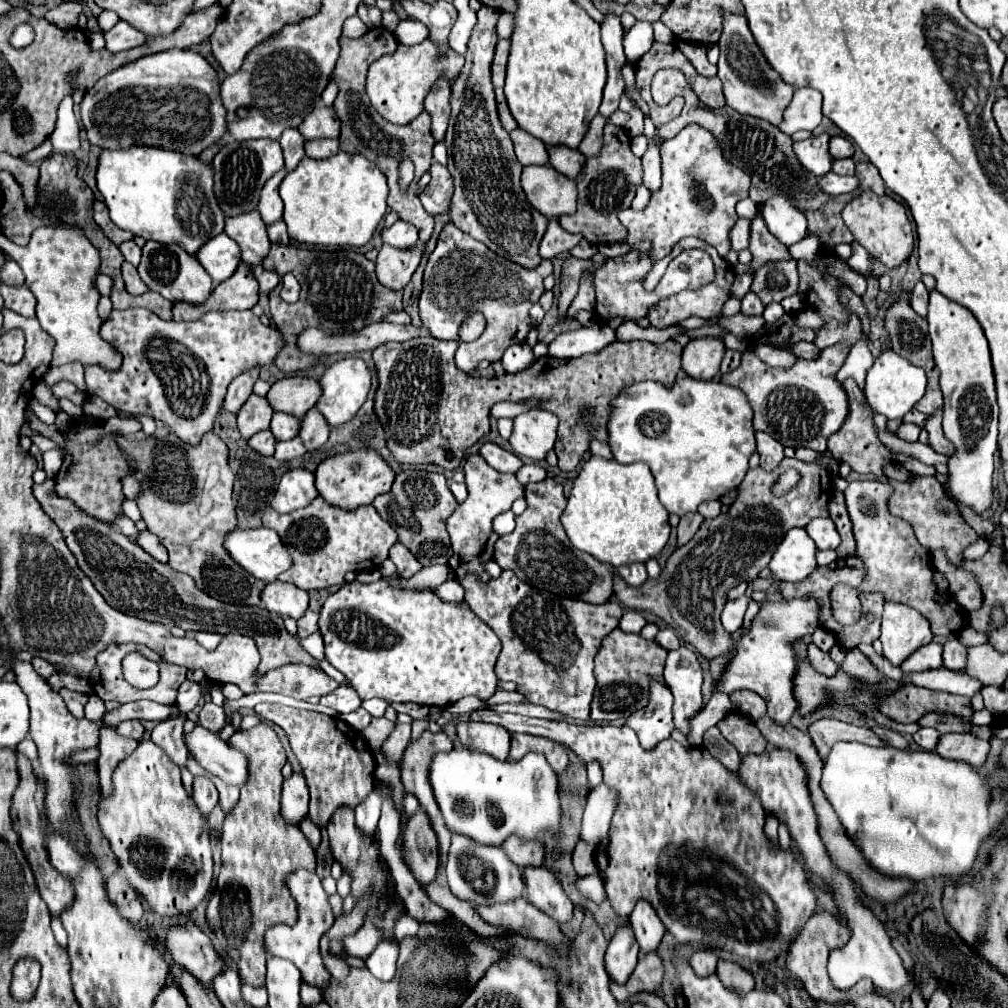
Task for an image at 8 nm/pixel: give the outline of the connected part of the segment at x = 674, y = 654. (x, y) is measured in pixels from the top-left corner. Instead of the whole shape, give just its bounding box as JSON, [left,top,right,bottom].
[663,647,703,733]

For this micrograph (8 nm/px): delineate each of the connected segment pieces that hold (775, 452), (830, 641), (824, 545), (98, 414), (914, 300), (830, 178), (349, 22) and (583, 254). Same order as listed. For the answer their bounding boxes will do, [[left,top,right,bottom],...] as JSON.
[[757,431,783,471],[811,627,837,651],[805,519,841,549],[83,396,118,420],[909,283,929,317],[817,173,857,195],[342,15,369,38],[570,239,598,259]]

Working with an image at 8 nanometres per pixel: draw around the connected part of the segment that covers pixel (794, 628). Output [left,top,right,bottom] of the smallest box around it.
[717,599,819,725]

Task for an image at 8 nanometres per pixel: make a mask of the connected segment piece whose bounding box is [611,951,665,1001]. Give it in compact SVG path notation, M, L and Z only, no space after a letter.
M657 951L641 953L639 963L637 963L635 971L631 973L629 981L625 985L611 983L611 991L617 997L617 1001L631 999L633 995L643 993L643 991L657 993L663 983L663 975L665 975L665 967L663 967L663 961Z

